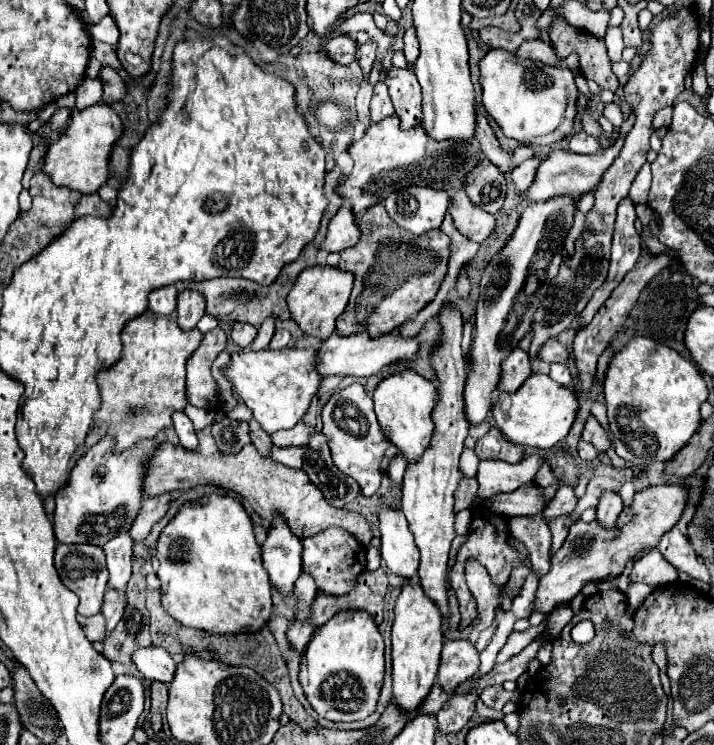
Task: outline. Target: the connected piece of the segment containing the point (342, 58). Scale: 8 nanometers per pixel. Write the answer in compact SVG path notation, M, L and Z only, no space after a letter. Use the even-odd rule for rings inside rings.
M339 34L335 38L329 38L325 42L325 52L337 60L339 64L351 64L355 60L355 54L357 54L357 40L353 40L351 36L347 34Z

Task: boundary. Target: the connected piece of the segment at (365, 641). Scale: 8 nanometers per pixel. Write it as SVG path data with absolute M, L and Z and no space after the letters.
M363 610L339 612L327 624L323 624L323 628L317 628L305 652L301 654L301 666L299 666L299 682L313 710L321 718L327 718L331 722L355 722L365 720L369 714L373 714L385 676L383 648L385 648L383 636L379 634L377 624Z

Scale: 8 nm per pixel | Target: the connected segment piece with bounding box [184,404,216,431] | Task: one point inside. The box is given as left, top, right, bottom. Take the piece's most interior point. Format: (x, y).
(201, 418)

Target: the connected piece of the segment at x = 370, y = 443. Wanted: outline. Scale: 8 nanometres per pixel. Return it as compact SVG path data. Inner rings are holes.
M351 384L345 390L335 392L323 406L323 434L327 436L335 466L359 482L361 494L373 496L381 478L387 474L389 460L395 456L395 446L383 434L373 412L373 400L367 396L363 384Z

